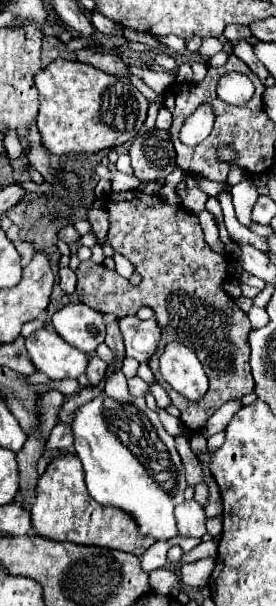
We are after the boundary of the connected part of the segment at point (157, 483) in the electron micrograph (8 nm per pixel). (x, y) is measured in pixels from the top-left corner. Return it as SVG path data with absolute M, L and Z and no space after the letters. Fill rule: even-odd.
M99 344L95 354L103 362L107 362L107 366L113 372L107 376L101 396L97 396L91 402L77 408L73 412L73 422L71 422L71 430L73 430L73 438L75 438L75 454L79 456L79 460L83 464L87 490L89 490L91 498L95 498L99 504L117 506L117 508L133 514L133 518L139 526L139 534L151 536L155 540L173 538L173 536L177 536L173 510L177 504L181 504L185 500L183 492L187 486L185 468L183 468L181 458L175 450L175 440L171 436L167 436L165 450L161 452L161 466L143 466L139 462L139 458L133 456L133 452L129 452L125 448L125 444L121 444L117 434L113 434L107 428L103 416L141 416L141 412L143 412L145 416L141 416L141 418L147 418L147 422L157 422L157 412L151 412L145 406L143 398L135 398L129 394L127 378L121 372L121 360L107 344Z

